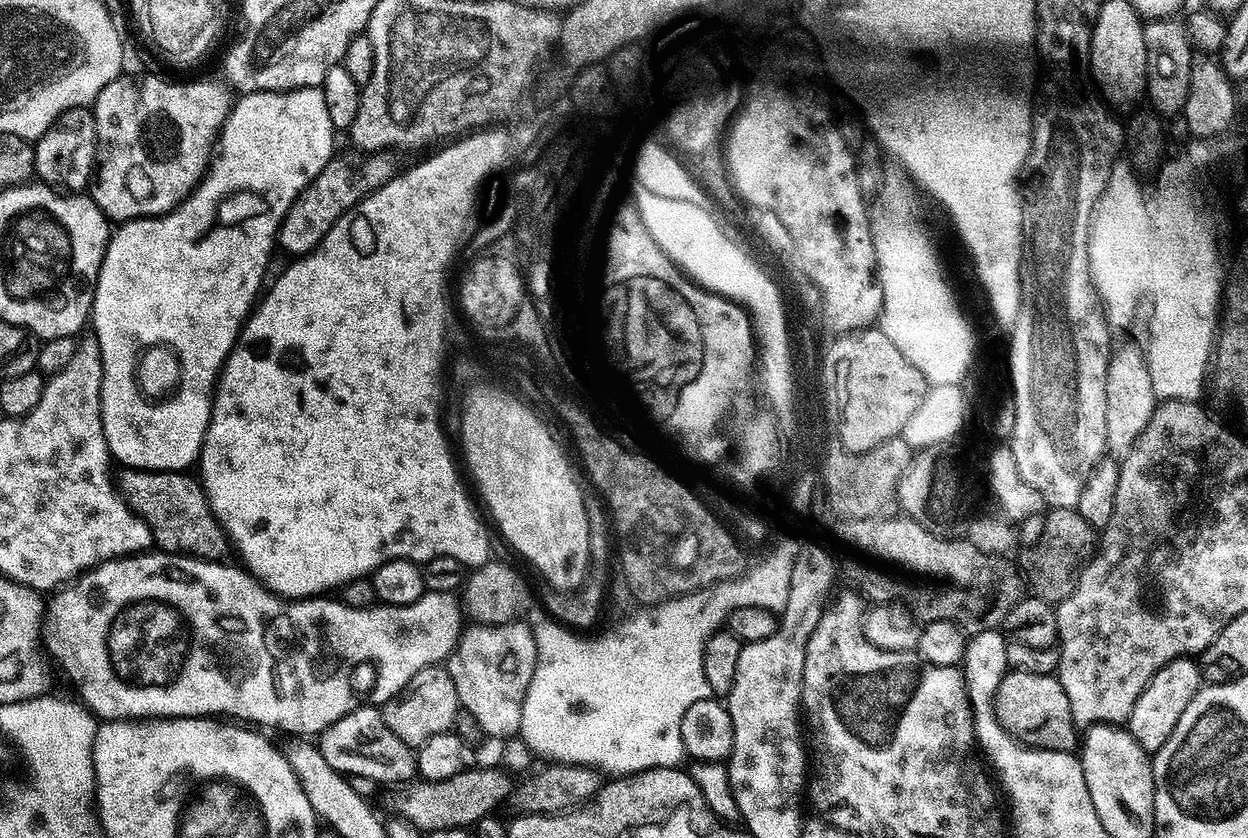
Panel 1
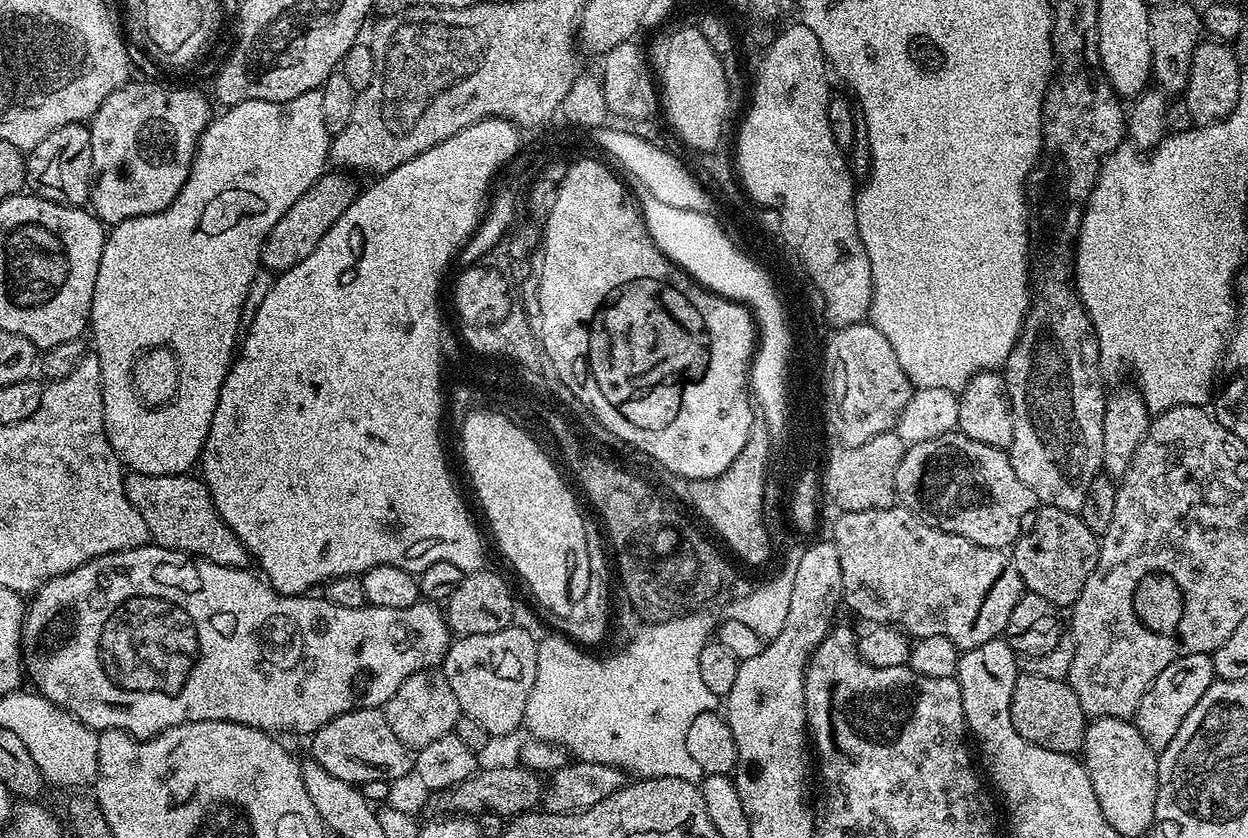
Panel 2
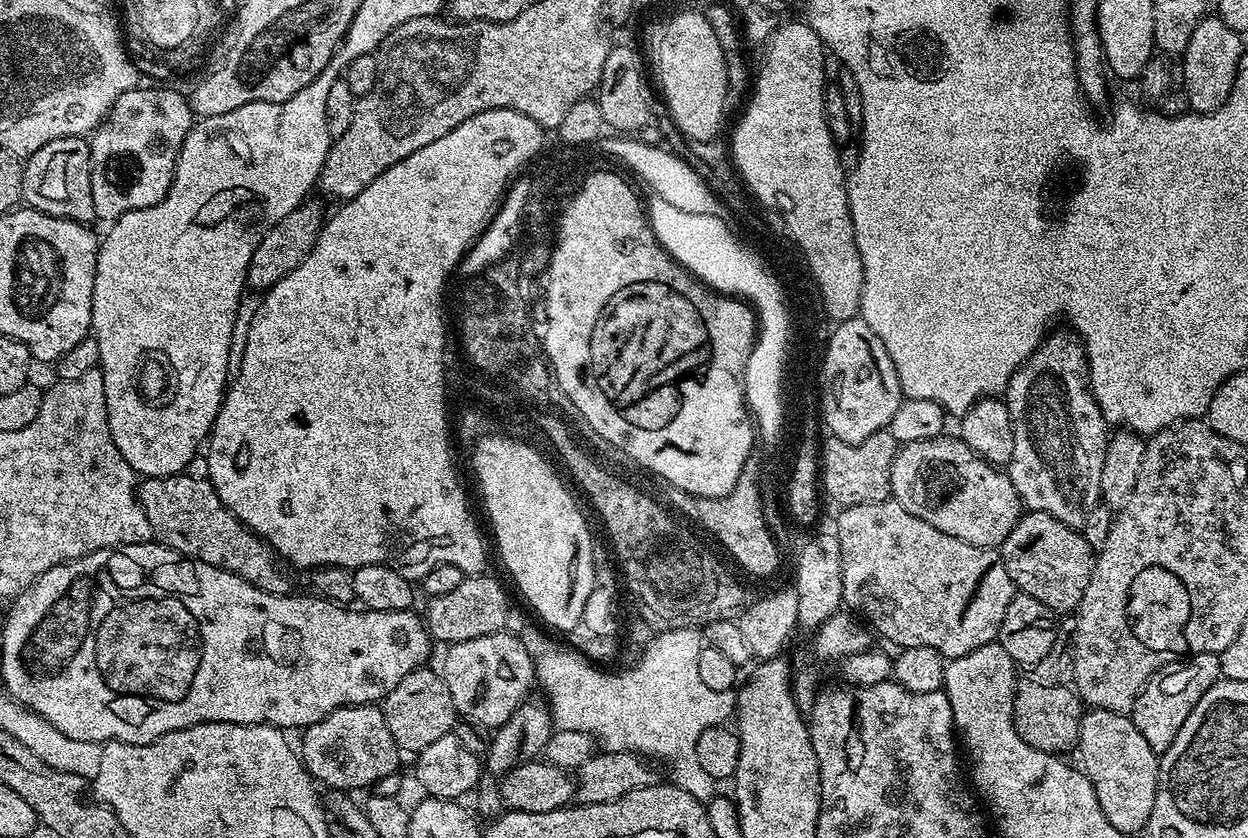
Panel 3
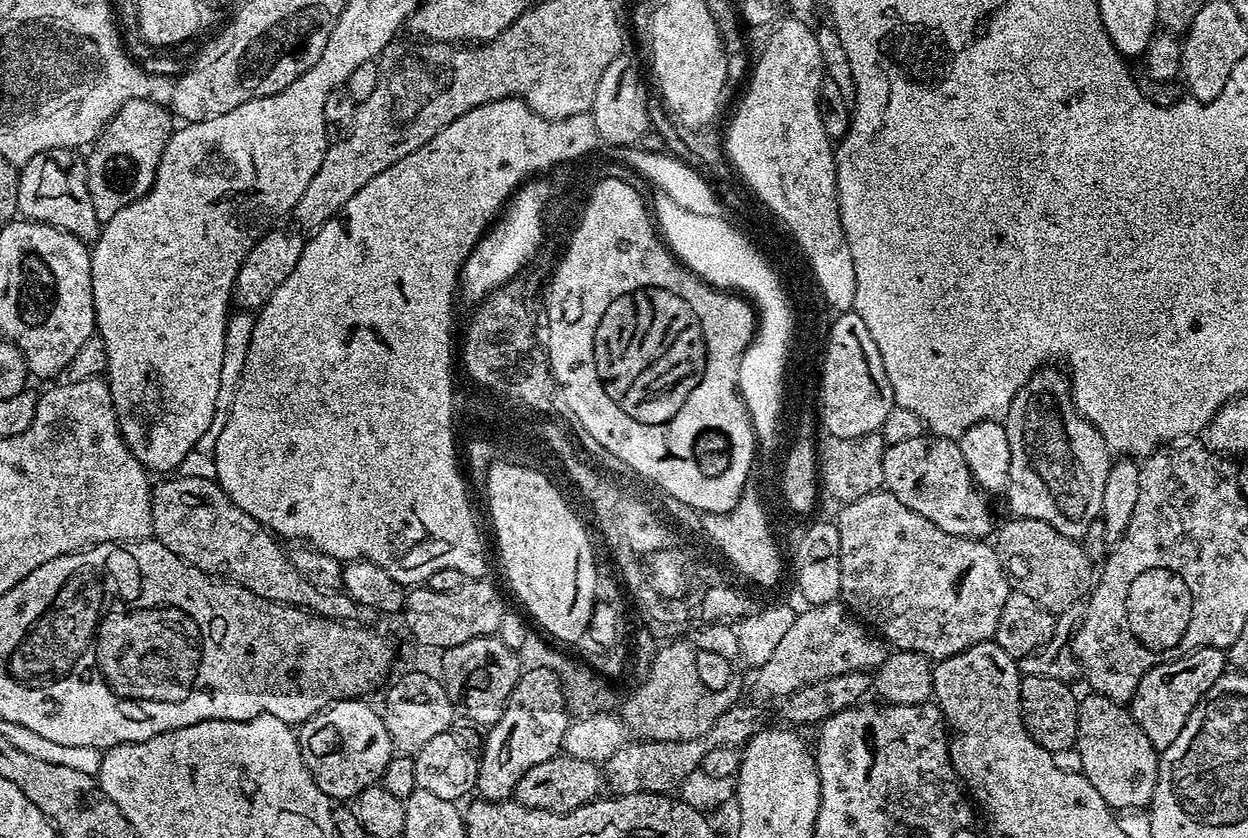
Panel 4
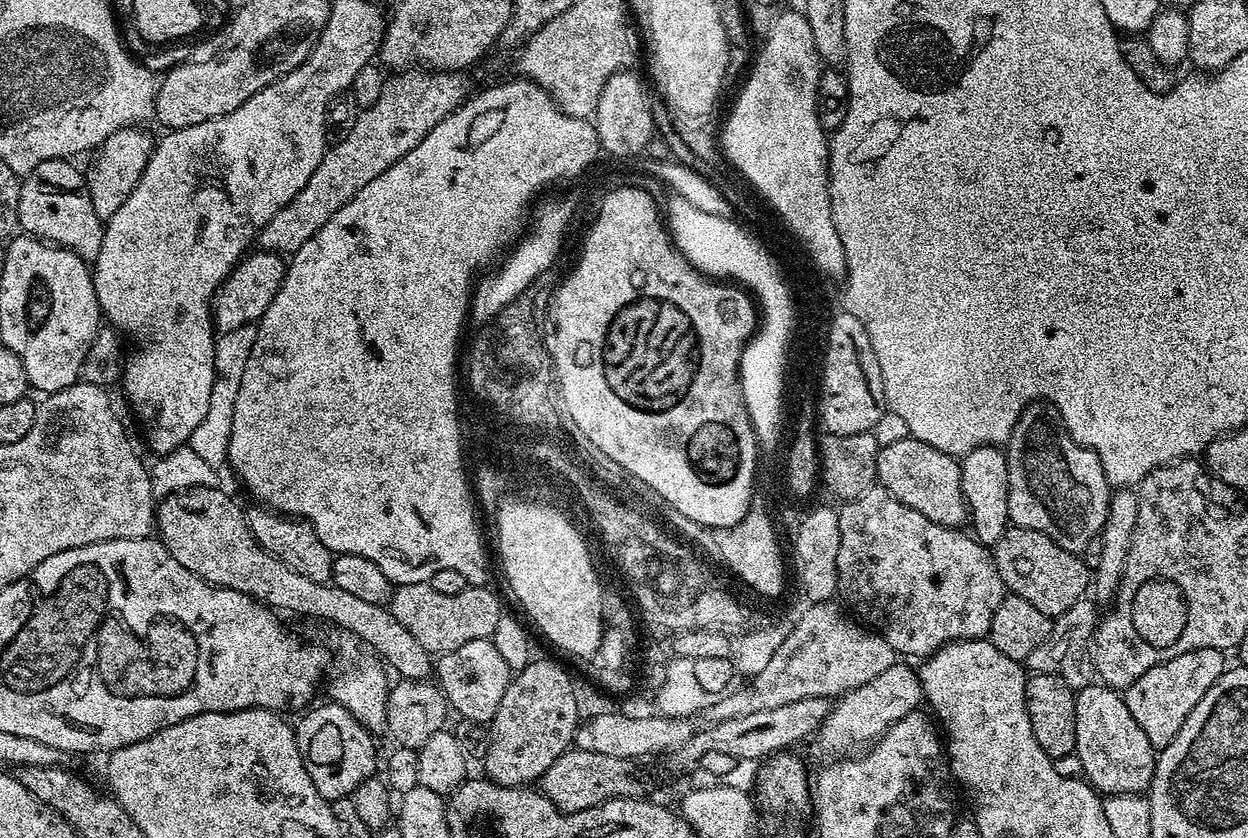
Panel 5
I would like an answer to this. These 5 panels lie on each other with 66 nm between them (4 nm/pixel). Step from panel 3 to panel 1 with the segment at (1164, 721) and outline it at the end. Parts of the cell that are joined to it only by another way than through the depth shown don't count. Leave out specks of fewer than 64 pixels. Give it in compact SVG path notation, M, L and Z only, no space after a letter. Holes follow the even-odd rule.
M1195 659L1175 660L1163 667L1140 695L1126 721L1128 732L1138 742L1138 746L1150 754L1163 753L1168 748L1170 734L1174 734L1174 726L1178 726L1178 718L1182 718L1186 706L1190 706L1190 700L1200 692L1201 687L1202 673Z

